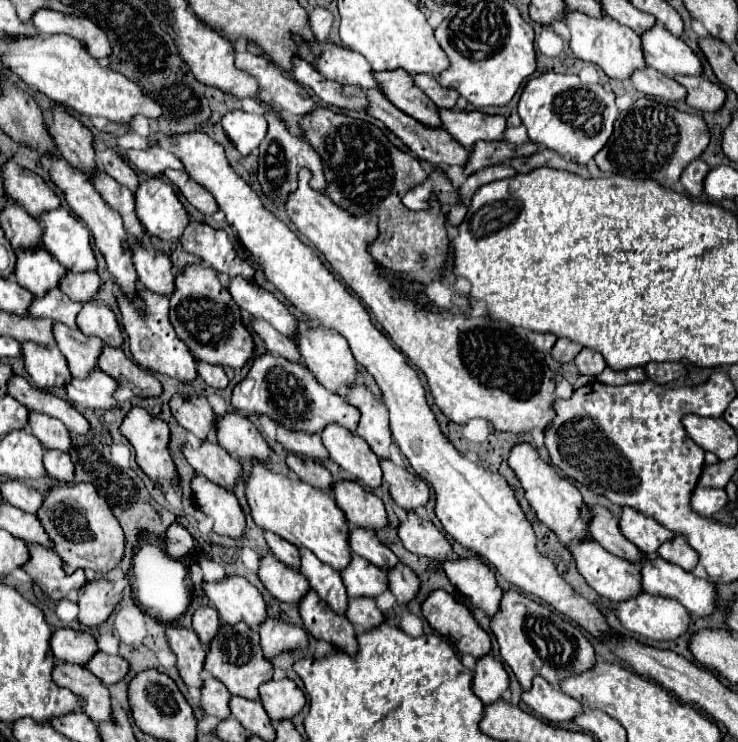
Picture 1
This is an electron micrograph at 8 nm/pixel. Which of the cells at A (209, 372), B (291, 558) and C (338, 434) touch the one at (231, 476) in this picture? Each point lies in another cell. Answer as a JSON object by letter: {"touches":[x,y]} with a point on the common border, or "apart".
{"A":"apart","B":"apart","C":"apart"}

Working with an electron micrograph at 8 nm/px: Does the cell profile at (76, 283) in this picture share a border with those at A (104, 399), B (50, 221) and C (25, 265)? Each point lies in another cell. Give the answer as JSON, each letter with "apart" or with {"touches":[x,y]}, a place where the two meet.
{"A":"apart","B":{"touches":[80,272]},"C":{"touches":[61,278]}}

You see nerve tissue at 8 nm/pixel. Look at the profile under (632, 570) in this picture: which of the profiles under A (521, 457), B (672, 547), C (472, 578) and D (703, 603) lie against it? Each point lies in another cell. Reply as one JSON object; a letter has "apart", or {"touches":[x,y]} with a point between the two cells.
{"A":{"touches":[577,538]},"B":"apart","C":"apart","D":{"touches":[640,576]}}

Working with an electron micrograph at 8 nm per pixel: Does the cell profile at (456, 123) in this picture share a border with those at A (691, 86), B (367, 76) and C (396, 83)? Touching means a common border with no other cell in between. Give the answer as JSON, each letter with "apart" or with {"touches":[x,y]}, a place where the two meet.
{"A":"apart","B":"apart","C":{"touches":[440,117]}}

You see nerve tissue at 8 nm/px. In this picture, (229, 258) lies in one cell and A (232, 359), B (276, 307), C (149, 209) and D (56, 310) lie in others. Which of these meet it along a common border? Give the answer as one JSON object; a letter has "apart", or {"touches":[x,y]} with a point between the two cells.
{"A":{"touches":[210,267]},"B":{"touches":[242,276]},"C":{"touches":[183,228]},"D":"apart"}

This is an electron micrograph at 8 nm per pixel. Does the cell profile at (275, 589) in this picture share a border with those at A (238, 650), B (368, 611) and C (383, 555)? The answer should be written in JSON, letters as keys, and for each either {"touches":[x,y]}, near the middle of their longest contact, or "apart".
{"A":"apart","B":"apart","C":"apart"}

